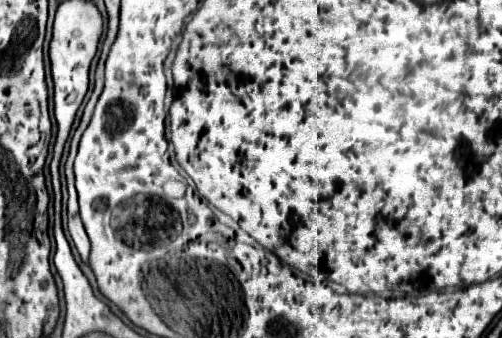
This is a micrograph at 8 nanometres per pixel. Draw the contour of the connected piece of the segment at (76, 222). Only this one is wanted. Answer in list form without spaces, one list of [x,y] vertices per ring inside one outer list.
[[[69,194],[69,210],[67,210],[67,224],[69,224],[69,234],[75,242],[75,248],[79,250],[79,256],[81,260],[87,264],[89,262],[89,240],[87,240],[87,234],[85,234],[85,228],[81,224],[81,218],[79,218],[79,208],[77,208],[77,200],[75,200],[75,194]]]

